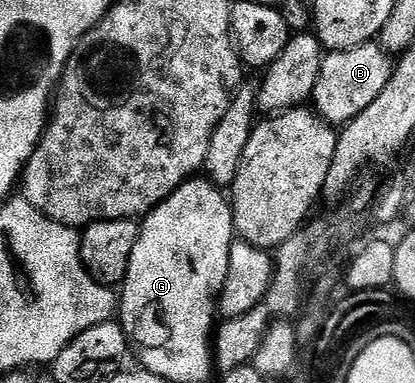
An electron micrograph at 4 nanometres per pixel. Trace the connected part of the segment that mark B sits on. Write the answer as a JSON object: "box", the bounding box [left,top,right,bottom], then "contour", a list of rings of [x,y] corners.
{"box":[311,43,395,126],"contour":[[[380,43],[364,44],[351,50],[330,52],[322,59],[319,70],[319,82],[315,82],[315,90],[311,97],[312,107],[318,116],[334,126],[350,124],[379,94],[383,94],[383,86],[393,74],[395,60]]]}

